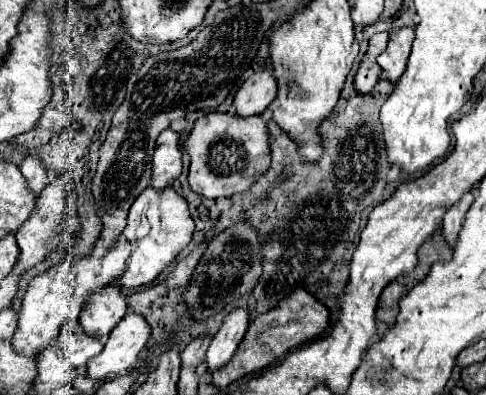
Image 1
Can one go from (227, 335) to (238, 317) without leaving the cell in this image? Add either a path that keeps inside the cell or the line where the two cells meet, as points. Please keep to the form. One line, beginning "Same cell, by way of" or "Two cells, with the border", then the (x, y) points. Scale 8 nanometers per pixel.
Same cell, by way of (234, 327)

